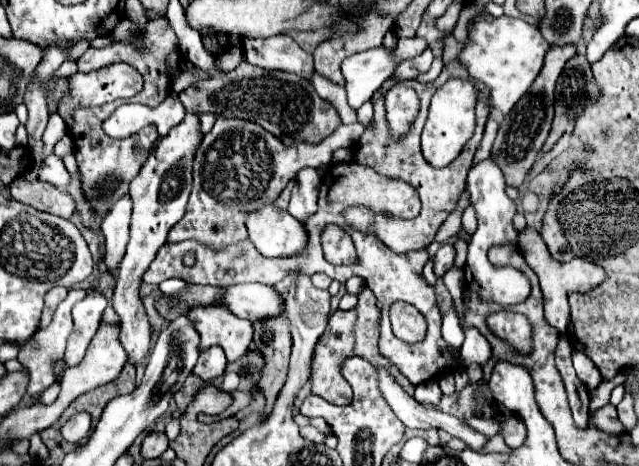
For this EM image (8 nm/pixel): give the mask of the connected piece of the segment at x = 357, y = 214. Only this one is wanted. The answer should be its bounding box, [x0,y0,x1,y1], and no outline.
[347,59,491,253]

